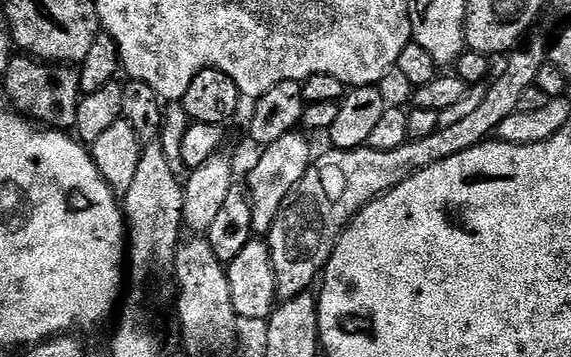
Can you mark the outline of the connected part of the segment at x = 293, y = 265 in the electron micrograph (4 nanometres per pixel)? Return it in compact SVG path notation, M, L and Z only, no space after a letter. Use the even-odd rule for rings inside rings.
M545 43L528 44L509 53L506 69L493 77L486 89L486 97L464 122L448 128L439 127L432 138L409 139L396 150L376 150L369 146L353 148L351 152L329 150L311 163L298 187L288 194L268 237L272 266L276 266L279 301L305 296L313 289L310 287L314 279L316 284L320 274L325 273L338 239L371 202L420 170L428 170L428 166L436 166L436 162L444 162L444 158L452 158L452 154L464 154L464 150L485 144L497 133L500 122L518 111L521 96L534 87L540 66L548 62Z

